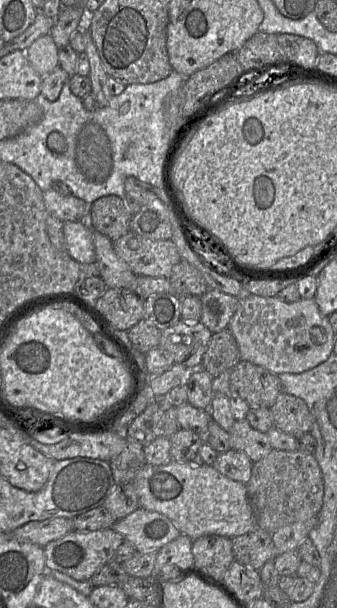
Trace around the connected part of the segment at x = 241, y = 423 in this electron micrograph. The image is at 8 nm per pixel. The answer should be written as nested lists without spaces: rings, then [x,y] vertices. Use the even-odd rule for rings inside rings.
[[[246,419],[235,420],[228,434],[231,449],[245,453],[253,463],[272,451],[267,434],[252,428]]]

